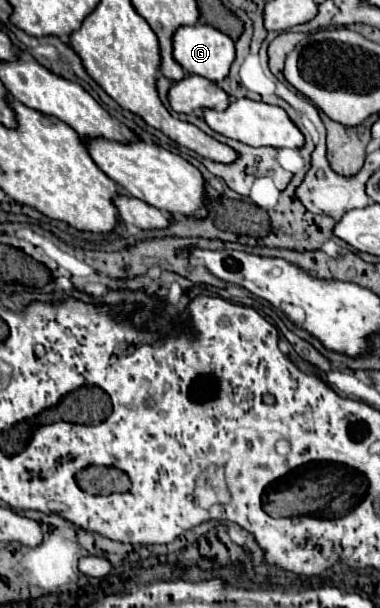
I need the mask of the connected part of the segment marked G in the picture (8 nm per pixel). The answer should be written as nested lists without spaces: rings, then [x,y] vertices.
[[[185,25],[173,33],[173,59],[183,67],[187,75],[199,75],[209,81],[221,81],[227,77],[235,59],[233,41],[211,25]]]

